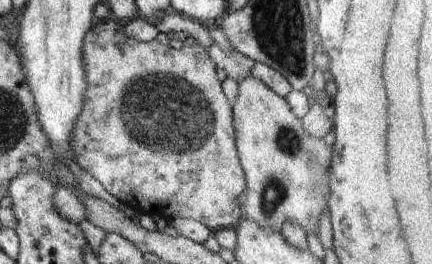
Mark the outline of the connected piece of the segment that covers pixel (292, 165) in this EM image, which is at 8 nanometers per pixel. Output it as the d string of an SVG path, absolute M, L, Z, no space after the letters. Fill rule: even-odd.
M253 74L238 81L238 95L231 106L236 148L246 181L244 219L254 221L261 227L277 230L279 233L284 221L294 219L304 229L306 235L317 234L319 216L325 204L328 205L330 196L327 181L329 181L331 149L323 143L323 139L310 136L303 129L302 121L291 111L286 99L271 91ZM311 158L314 159L313 164L308 163Z

